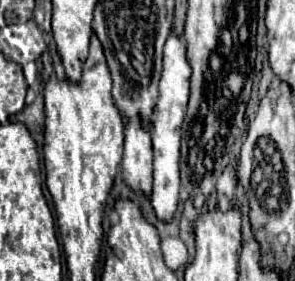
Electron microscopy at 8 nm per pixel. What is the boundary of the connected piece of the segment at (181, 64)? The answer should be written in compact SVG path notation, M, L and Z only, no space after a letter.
M171 30L165 50L163 50L163 72L159 80L159 100L155 104L155 112L151 116L153 126L153 192L151 204L155 208L157 218L169 222L177 210L179 202L179 148L181 148L181 124L185 118L187 102L189 102L189 78L191 66L187 62L187 44L183 36L177 36Z

